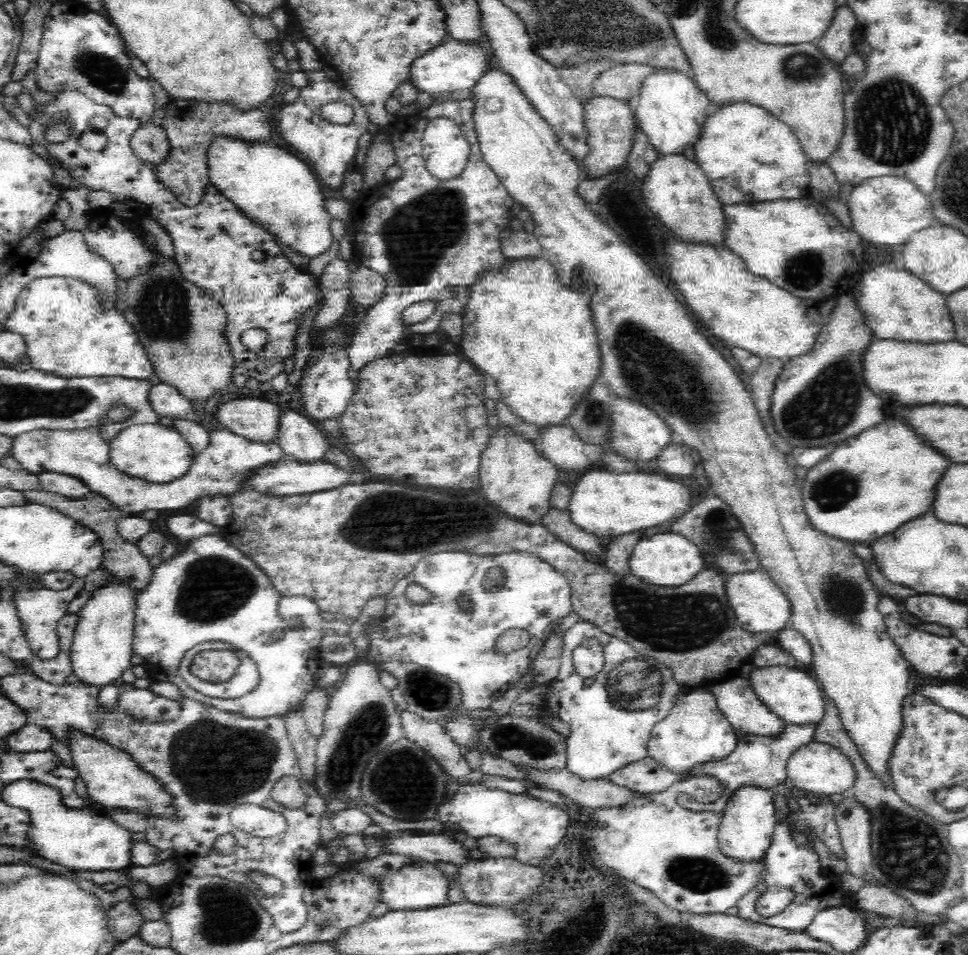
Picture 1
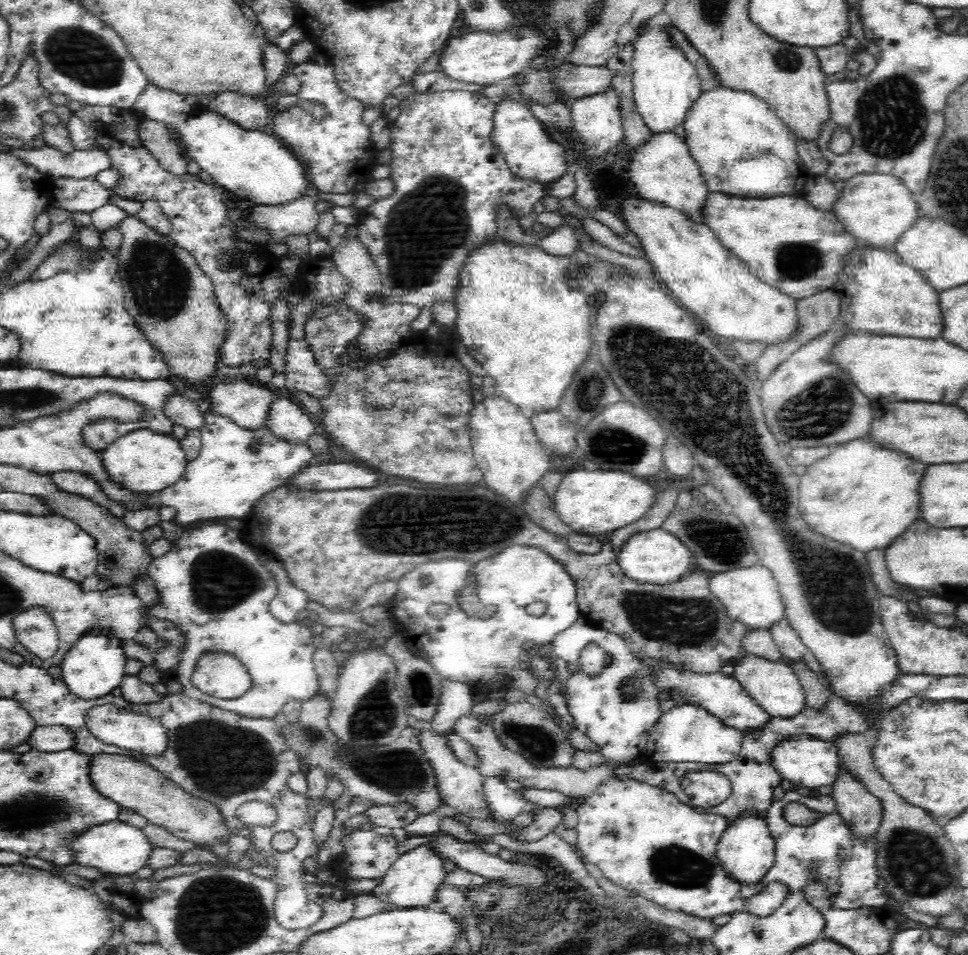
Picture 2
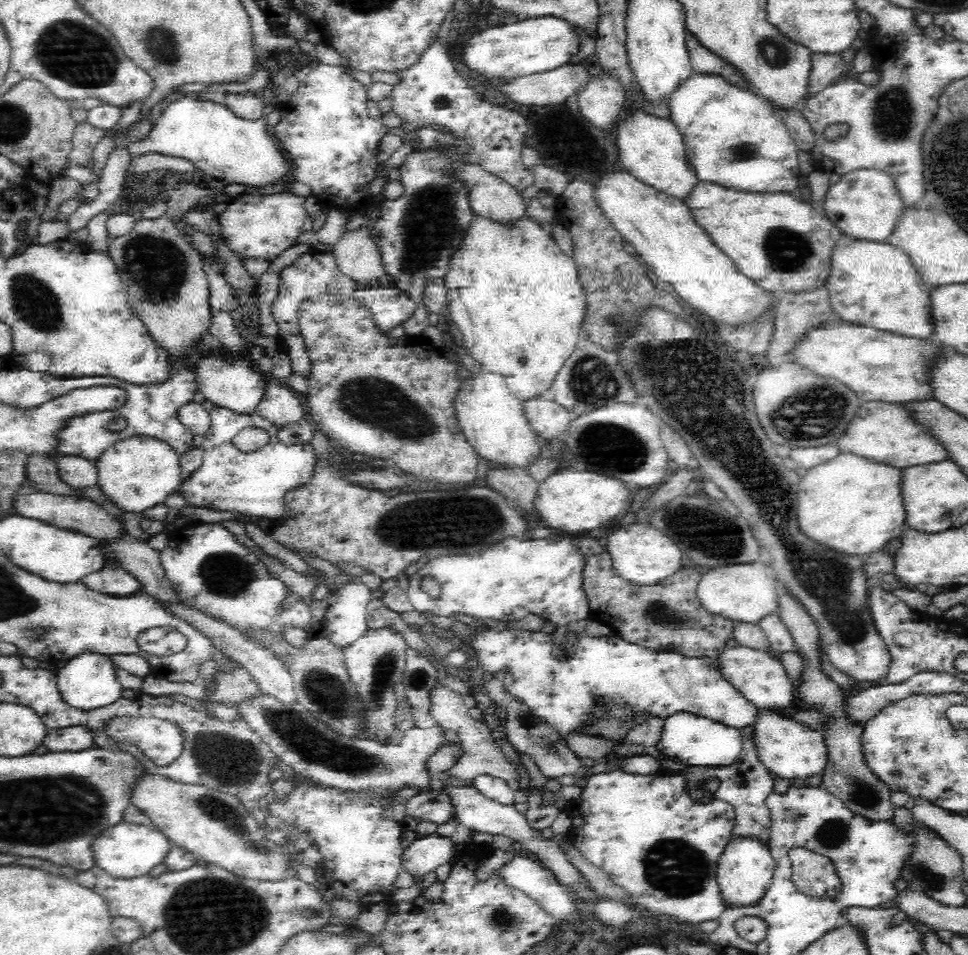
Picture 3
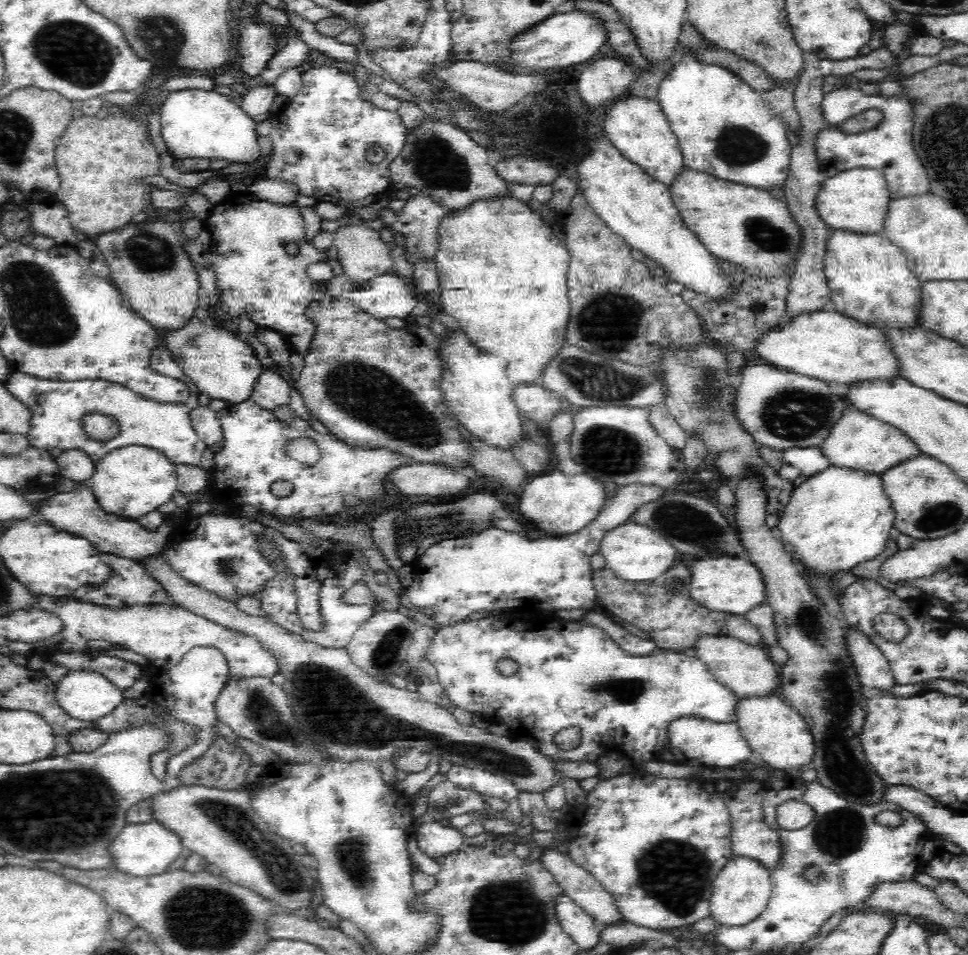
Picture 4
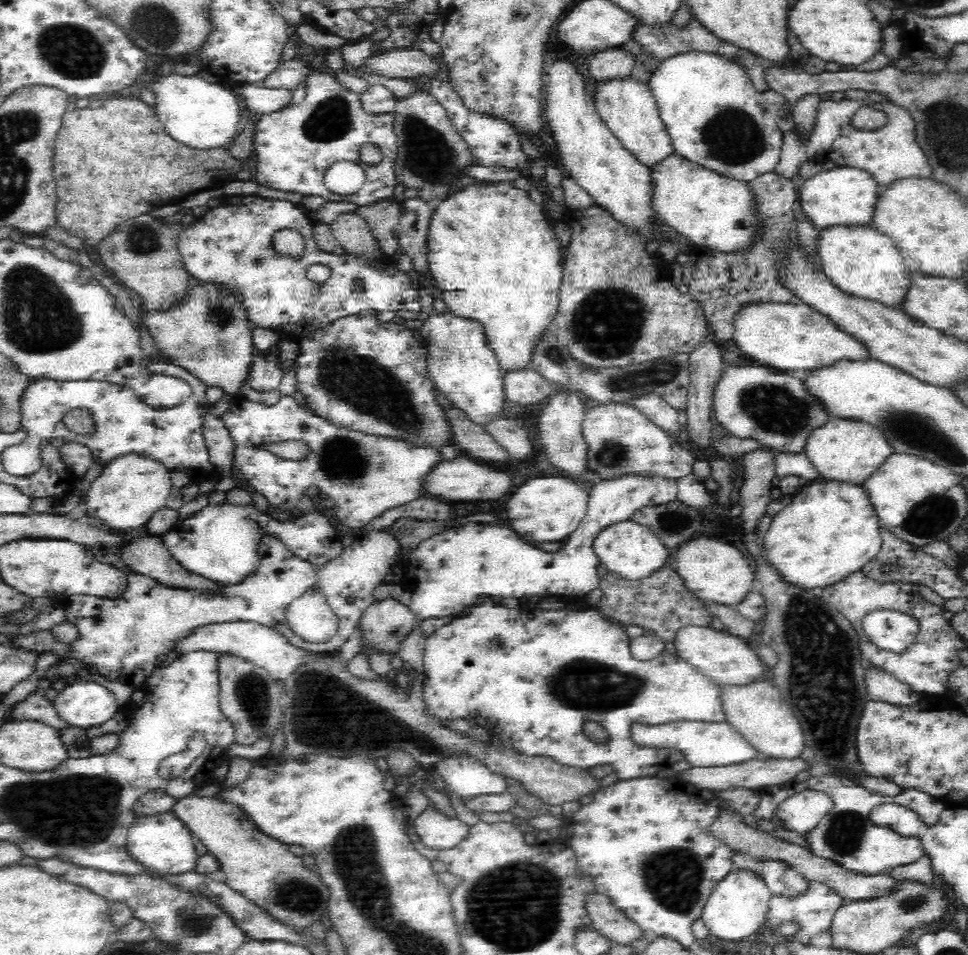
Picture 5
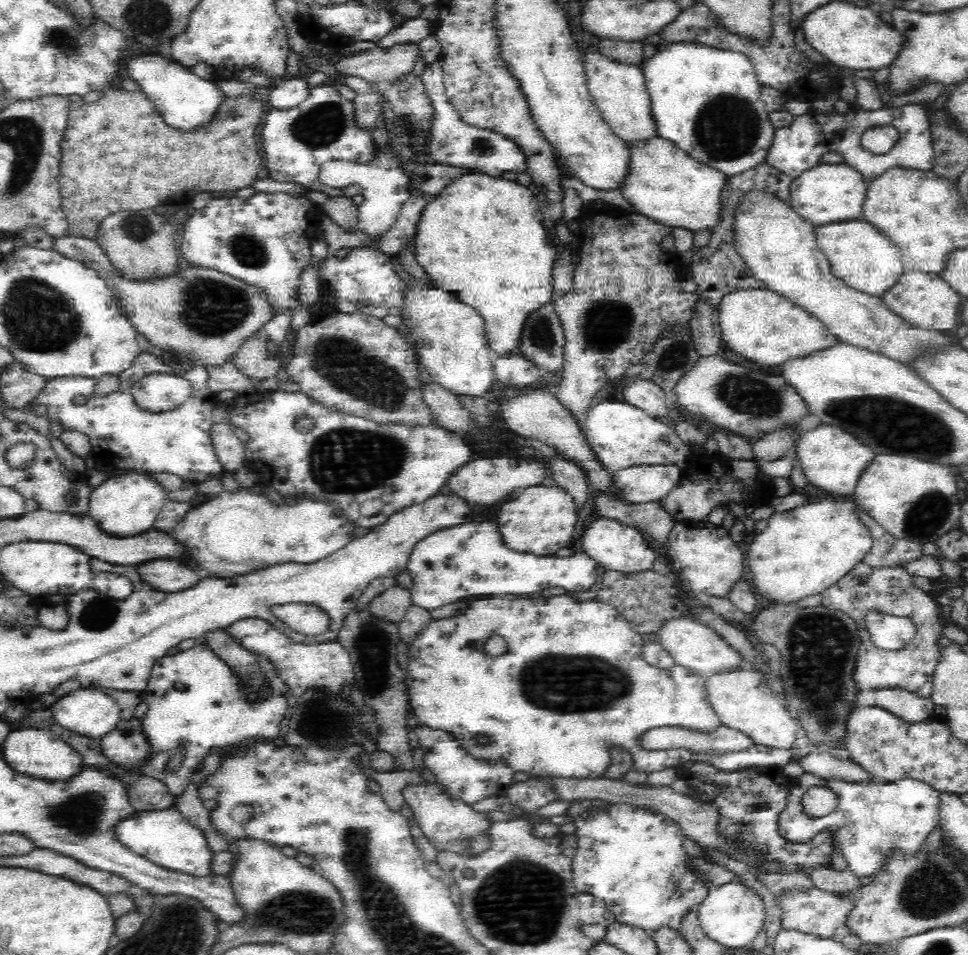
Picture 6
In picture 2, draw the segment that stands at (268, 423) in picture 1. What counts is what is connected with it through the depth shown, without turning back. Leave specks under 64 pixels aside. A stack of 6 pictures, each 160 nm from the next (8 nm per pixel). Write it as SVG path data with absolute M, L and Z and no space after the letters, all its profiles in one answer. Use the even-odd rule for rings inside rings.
M230 380L230 382L214 382L208 388L208 398L212 404L212 410L232 421L236 421L241 427L255 429L265 424L269 404L273 401L272 392L266 387L250 384L248 380Z

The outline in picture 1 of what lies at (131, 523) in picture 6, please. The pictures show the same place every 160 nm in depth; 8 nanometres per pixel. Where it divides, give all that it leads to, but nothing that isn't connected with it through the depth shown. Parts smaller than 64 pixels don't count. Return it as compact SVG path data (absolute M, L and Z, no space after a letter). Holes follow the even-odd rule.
M138 424L124 428L109 442L110 462L130 478L165 485L184 476L193 461L193 452L173 427Z

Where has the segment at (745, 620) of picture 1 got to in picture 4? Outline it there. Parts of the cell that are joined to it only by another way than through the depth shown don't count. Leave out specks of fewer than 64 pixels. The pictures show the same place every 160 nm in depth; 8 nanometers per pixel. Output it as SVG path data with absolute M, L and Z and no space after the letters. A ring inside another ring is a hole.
M704 554L690 566L690 594L698 604L717 613L743 615L752 607L766 602L762 575L755 565L740 557Z

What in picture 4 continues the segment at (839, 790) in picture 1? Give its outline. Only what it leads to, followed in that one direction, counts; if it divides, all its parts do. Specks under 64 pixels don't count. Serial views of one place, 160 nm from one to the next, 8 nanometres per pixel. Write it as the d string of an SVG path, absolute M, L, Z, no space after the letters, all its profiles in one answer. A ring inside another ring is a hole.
M776 692L737 698L734 703L735 718L742 738L746 739L752 752L775 769L811 766L814 752L813 738L806 721Z

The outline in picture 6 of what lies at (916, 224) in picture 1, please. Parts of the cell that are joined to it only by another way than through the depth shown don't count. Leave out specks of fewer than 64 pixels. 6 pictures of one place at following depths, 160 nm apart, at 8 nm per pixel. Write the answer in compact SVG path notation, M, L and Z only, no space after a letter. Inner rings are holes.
M846 163L818 164L793 178L789 188L790 206L814 226L862 218L866 180Z

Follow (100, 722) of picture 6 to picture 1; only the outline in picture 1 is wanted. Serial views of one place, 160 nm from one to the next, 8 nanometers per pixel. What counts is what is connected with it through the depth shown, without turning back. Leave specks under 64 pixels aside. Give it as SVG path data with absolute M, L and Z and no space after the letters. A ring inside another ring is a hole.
M115 578L109 586L92 591L90 600L79 610L69 661L71 672L83 685L102 688L114 684L130 668L136 594Z

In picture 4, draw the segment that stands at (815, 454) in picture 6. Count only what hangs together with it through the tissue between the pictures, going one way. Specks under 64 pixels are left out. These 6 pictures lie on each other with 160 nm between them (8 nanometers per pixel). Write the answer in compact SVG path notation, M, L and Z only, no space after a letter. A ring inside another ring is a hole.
M848 408L842 418L830 428L820 442L820 452L828 461L829 466L836 468L858 470L880 475L890 467L905 461L908 457L919 455L920 452L899 430L893 426L876 420L869 414L864 414L854 408Z

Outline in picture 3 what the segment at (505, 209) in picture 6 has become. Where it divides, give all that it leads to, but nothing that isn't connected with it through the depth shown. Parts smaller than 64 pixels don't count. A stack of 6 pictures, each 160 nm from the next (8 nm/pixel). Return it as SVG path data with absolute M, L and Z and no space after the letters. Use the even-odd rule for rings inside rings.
M477 215L467 224L467 227L463 231L460 246L452 252L450 260L447 263L448 266L442 281L447 288L449 315L462 333L463 346L467 348L469 354L478 360L484 368L496 371L505 378L510 392L523 404L524 416L528 419L533 430L538 432L544 440L556 440L566 430L573 416L564 406L554 402L547 392L552 384L552 379L557 375L558 370L561 369L563 362L574 352L576 343L580 338L579 328L586 312L585 298L577 281L577 268L573 258L562 252L556 244L555 238L548 234L546 230L543 230L540 223L528 219L526 216L517 218L510 223L501 223L494 221L494 219Z

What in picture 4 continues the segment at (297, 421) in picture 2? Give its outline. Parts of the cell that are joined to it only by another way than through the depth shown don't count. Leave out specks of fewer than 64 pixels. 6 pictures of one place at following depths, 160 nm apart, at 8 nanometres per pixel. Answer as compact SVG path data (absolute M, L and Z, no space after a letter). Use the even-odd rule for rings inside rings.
M276 366L263 368L253 386L250 398L261 407L274 410L287 404L291 381Z

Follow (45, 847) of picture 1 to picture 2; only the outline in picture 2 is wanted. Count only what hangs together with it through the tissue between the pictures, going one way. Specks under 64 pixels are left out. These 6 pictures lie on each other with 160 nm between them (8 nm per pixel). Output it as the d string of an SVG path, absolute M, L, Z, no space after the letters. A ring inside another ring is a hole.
M118 819L108 822L108 824L94 826L94 830L86 830L84 834L80 834L74 840L76 840L76 844L73 846L74 852L76 852L74 854L76 863L82 866L91 866L99 870L102 875L110 874L114 877L117 875L130 876L136 870L146 867L150 860L150 854L155 848L141 828Z

